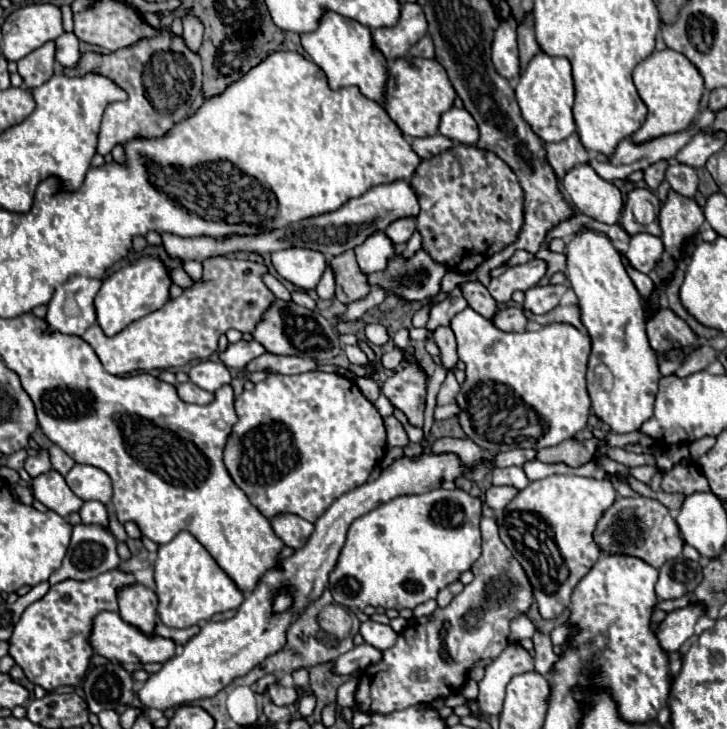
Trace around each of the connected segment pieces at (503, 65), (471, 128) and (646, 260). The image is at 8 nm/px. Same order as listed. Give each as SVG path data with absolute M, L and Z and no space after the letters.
M513 18L503 20L495 32L493 52L491 52L497 72L507 80L519 78L519 50L517 50L515 28L517 28L517 22Z
M451 108L441 116L439 132L455 144L477 144L479 130L473 116L465 108Z
M641 232L641 234L635 234L631 238L629 250L625 252L625 256L633 268L637 268L639 272L651 274L663 252L665 252L665 246L663 246L663 240L659 236Z

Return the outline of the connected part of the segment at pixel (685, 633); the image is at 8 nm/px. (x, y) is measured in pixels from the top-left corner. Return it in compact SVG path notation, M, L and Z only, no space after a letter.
M691 602L685 608L673 610L667 618L659 624L657 636L665 652L679 650L691 636L697 620L705 614L705 606L699 602Z

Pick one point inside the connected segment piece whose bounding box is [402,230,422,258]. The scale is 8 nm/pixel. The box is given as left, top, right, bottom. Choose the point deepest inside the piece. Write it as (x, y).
(413, 245)

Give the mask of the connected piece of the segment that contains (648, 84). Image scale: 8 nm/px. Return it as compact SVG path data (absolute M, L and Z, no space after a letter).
M671 48L655 50L651 56L635 66L633 82L641 100L649 108L649 114L645 124L631 136L631 140L651 140L651 136L681 132L683 128L689 128L689 124L701 110L701 96L705 92L703 76L697 66L681 52L675 52Z

